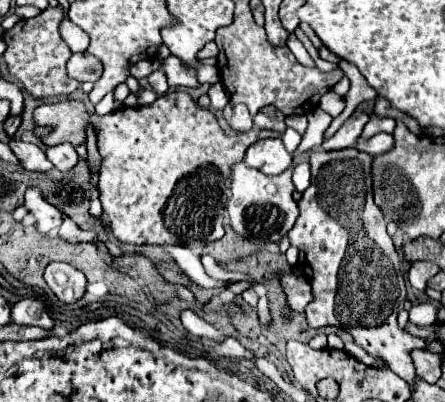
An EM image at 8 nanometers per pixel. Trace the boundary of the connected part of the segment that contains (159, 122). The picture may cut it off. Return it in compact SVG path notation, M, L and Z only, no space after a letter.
M175 90L175 92L169 92L165 96L159 96L153 104L149 106L127 106L127 108L117 108L115 112L111 114L105 114L105 116L97 116L97 114L89 114L86 112L86 108L80 100L65 100L57 102L57 104L39 104L33 112L33 120L37 126L49 126L53 128L47 136L41 138L41 142L47 146L55 146L63 142L71 143L75 148L76 144L83 144L86 136L87 126L93 126L95 134L97 134L97 144L99 144L99 152L101 152L101 158L103 158L103 164L101 164L101 176L99 176L99 184L101 184L101 206L103 206L103 218L109 220L111 224L111 234L119 240L119 242L127 242L127 244L157 244L157 246L163 246L163 244L179 244L179 246L187 246L191 250L201 250L205 248L209 242L215 242L219 238L223 238L225 234L225 228L223 228L223 212L225 212L225 204L227 204L227 178L229 178L229 166L233 166L233 162L241 162L243 156L245 156L245 150L247 146L251 146L253 142L261 140L261 138L277 138L281 136L279 132L273 132L273 130L261 130L261 128L251 128L247 132L239 132L235 136L227 136L215 114L207 108L199 108L195 106L195 102L191 100L191 96L187 92L181 92L181 90Z

